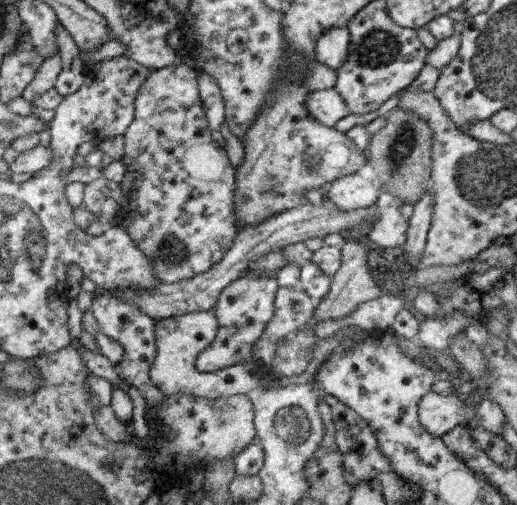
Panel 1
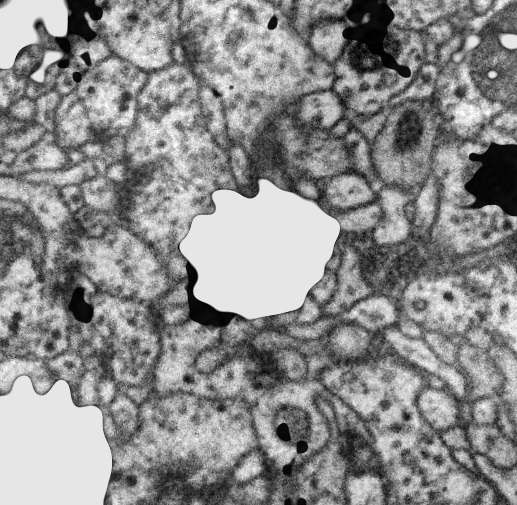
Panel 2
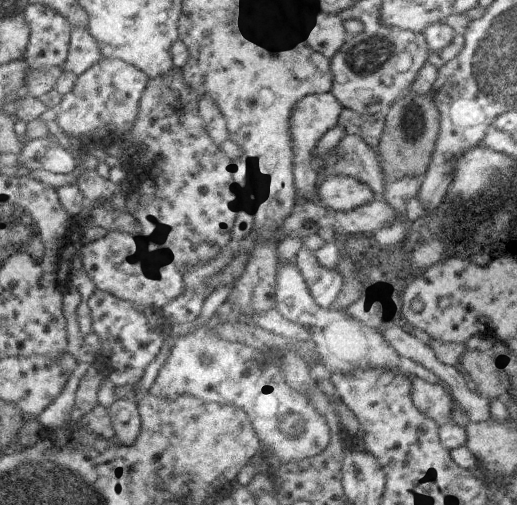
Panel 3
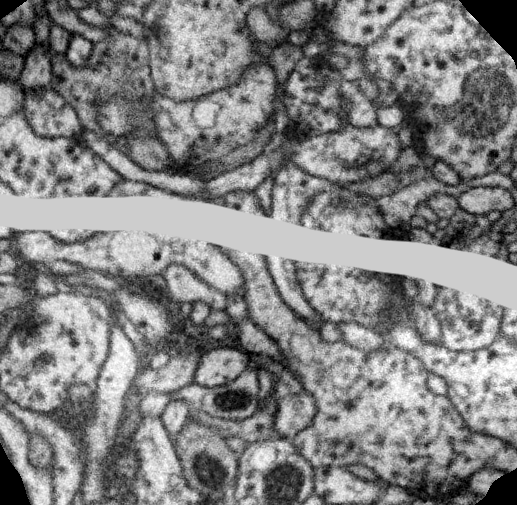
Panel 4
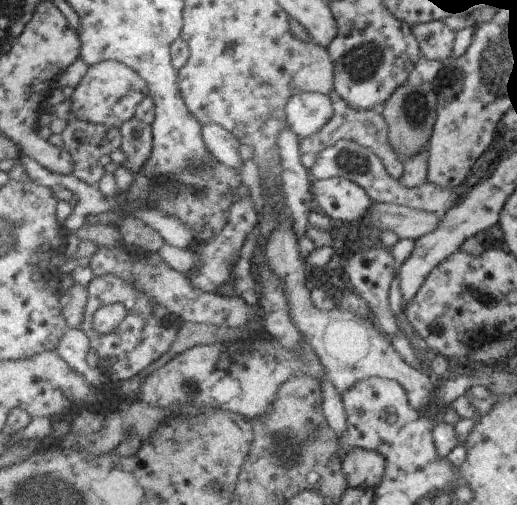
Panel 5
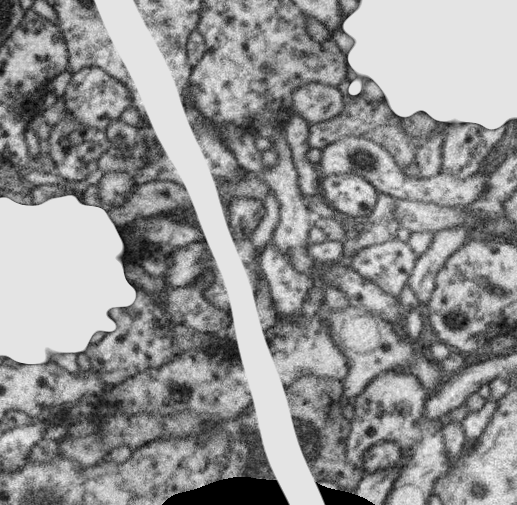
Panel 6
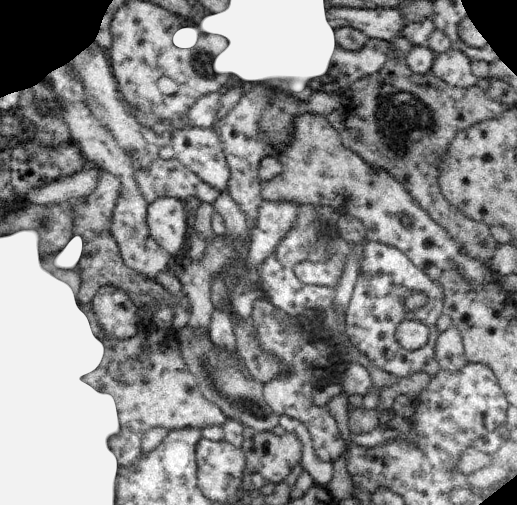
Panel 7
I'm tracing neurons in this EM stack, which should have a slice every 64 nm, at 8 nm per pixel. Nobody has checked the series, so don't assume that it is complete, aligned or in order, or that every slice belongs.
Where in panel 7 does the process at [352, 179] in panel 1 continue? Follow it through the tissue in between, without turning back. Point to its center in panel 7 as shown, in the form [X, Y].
[166, 217]

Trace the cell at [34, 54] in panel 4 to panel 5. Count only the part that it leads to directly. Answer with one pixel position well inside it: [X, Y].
[357, 504]

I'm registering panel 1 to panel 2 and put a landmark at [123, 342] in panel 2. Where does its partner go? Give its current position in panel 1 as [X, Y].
[123, 342]

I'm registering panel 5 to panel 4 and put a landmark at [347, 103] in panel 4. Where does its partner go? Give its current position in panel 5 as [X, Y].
[107, 316]

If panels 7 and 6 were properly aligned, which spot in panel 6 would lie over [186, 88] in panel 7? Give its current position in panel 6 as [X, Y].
[448, 289]

